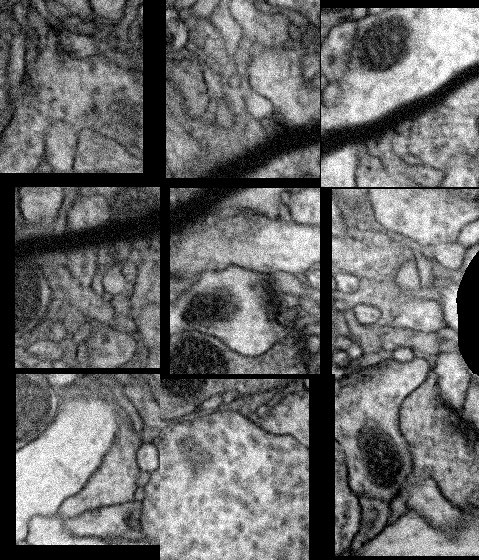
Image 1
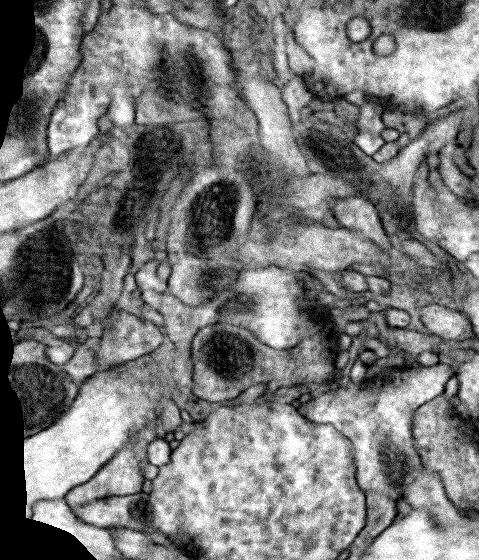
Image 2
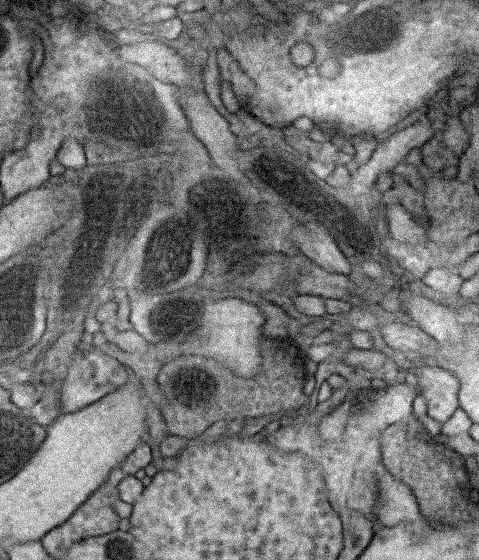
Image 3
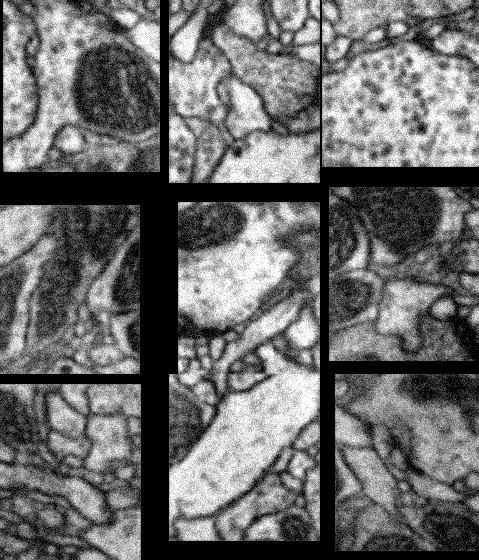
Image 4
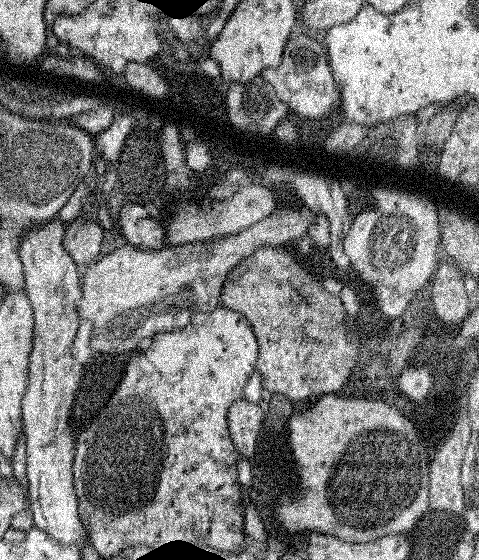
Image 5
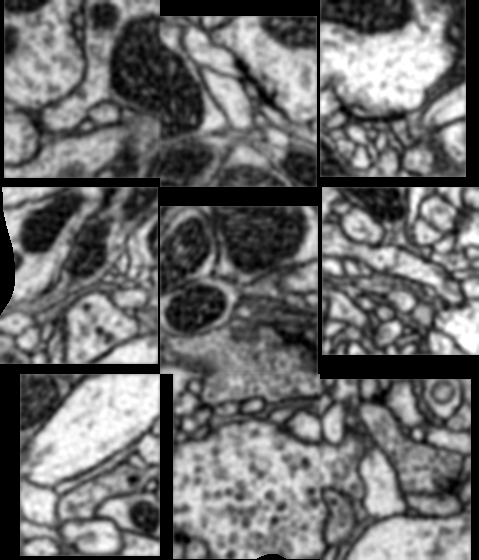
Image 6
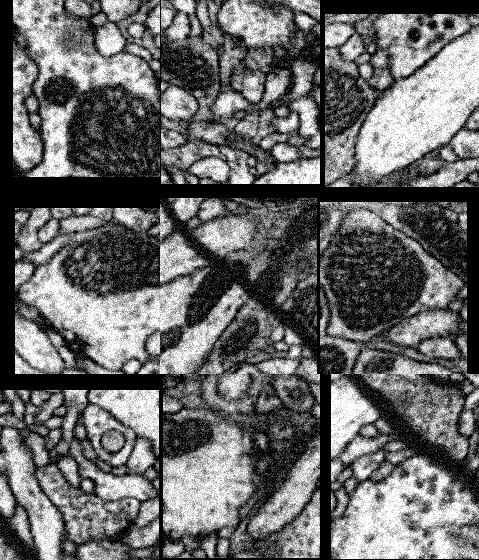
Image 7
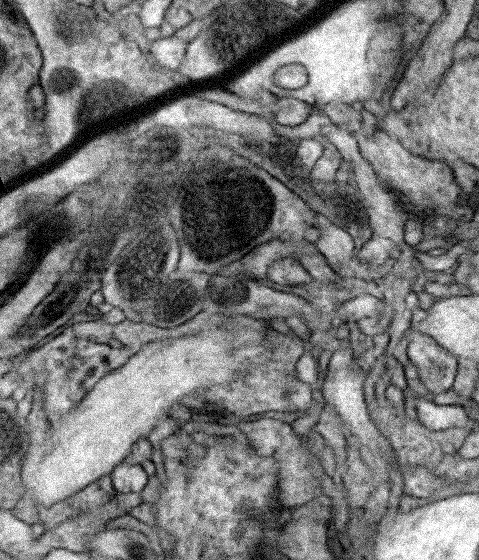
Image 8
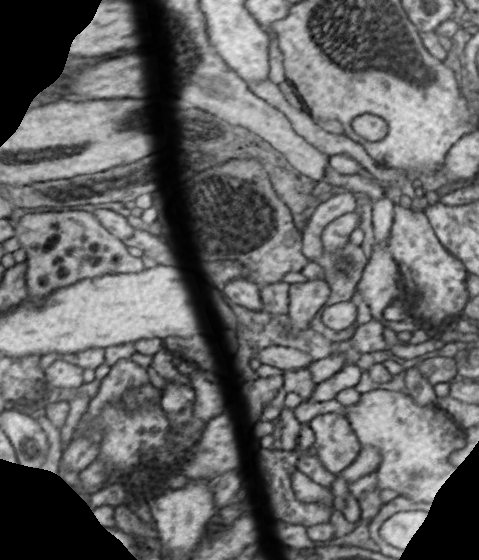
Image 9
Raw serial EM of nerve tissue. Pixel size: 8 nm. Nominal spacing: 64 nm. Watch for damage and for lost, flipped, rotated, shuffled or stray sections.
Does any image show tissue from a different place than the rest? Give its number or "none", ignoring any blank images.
5

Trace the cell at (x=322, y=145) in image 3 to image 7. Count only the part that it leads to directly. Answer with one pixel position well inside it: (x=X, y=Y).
(x=182, y=2)

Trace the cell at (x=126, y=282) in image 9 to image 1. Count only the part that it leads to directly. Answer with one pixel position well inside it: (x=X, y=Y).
(x=32, y=483)

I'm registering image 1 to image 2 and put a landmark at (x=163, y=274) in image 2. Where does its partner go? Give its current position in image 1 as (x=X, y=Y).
(x=129, y=275)

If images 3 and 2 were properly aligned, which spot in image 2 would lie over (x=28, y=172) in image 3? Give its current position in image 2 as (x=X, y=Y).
(x=77, y=129)

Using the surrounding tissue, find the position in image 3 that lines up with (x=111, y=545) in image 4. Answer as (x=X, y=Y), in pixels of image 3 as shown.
(x=449, y=360)

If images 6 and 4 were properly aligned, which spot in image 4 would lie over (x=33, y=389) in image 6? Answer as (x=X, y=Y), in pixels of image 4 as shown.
(x=174, y=418)

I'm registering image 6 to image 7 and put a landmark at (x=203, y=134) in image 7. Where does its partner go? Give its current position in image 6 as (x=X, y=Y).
(x=389, y=262)

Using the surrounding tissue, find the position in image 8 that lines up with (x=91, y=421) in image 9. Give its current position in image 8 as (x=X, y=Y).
(x=180, y=505)

